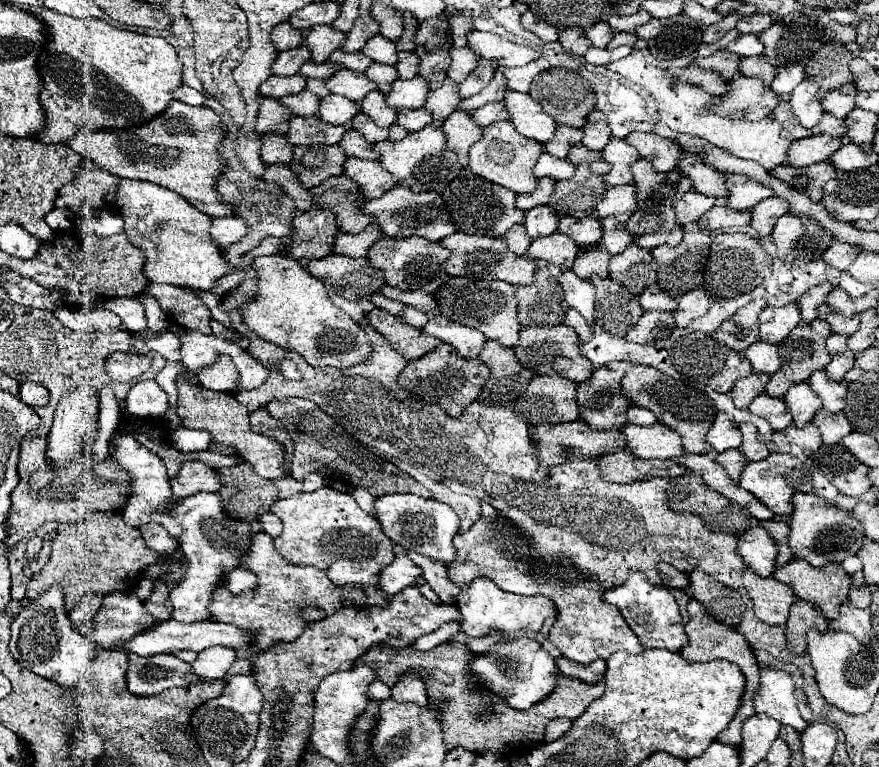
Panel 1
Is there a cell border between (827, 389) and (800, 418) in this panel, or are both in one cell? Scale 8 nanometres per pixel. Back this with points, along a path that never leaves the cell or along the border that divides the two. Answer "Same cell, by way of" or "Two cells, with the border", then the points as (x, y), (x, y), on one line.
Two cells, with the border (807, 381), (807, 384), (809, 384), (811, 390), (815, 392), (815, 394), (819, 396), (819, 398), (821, 399), (822, 409)

